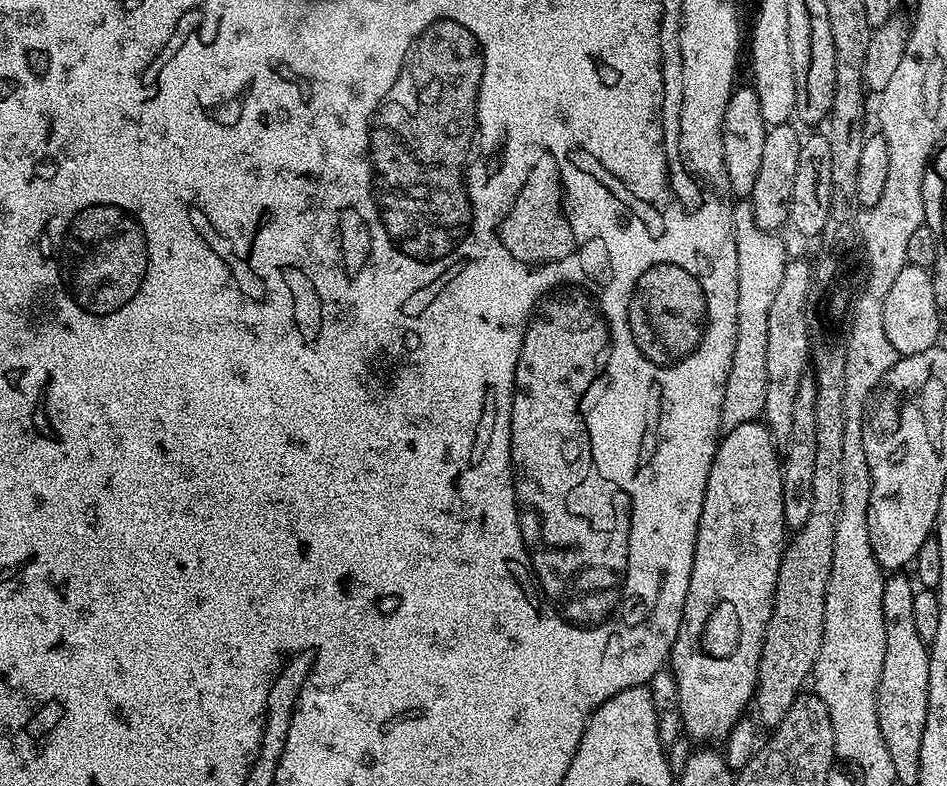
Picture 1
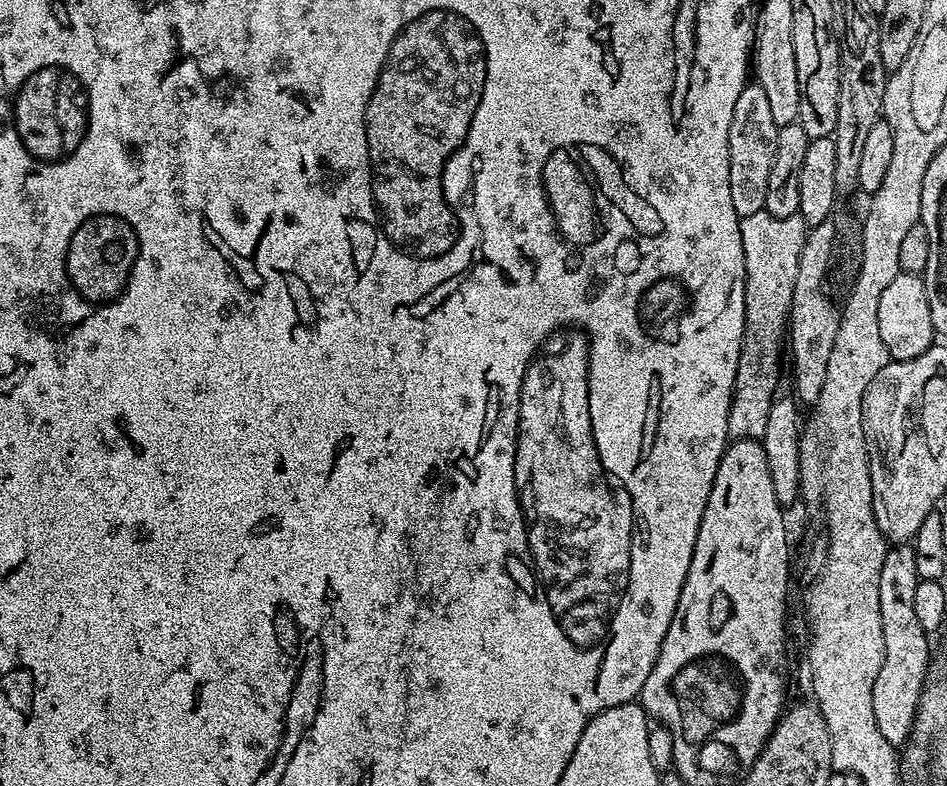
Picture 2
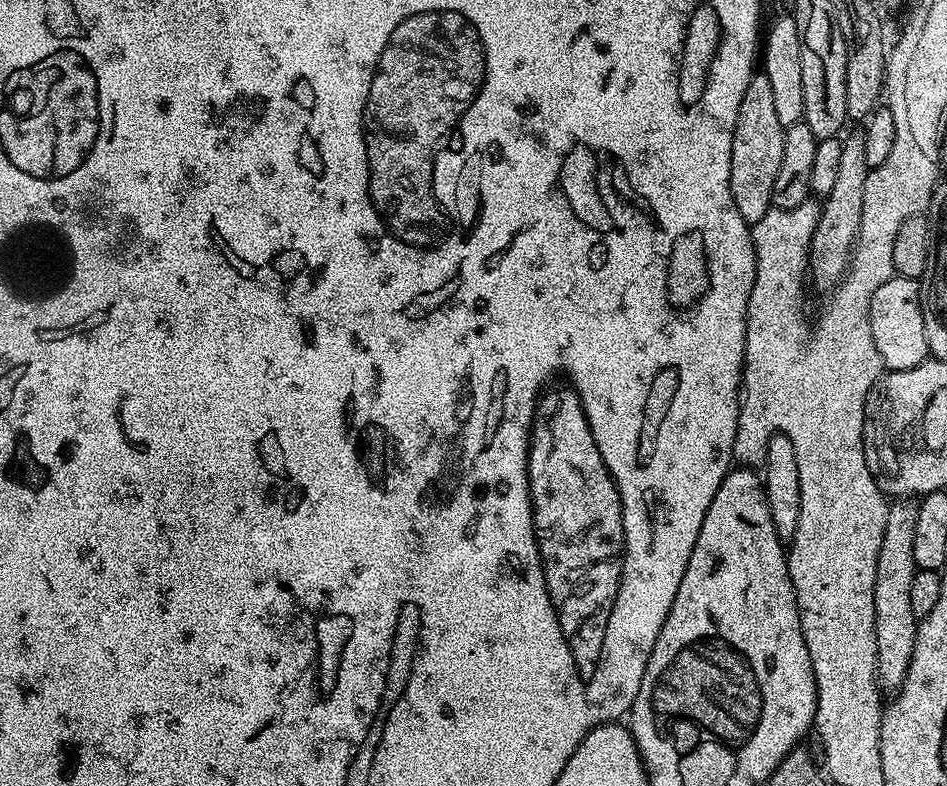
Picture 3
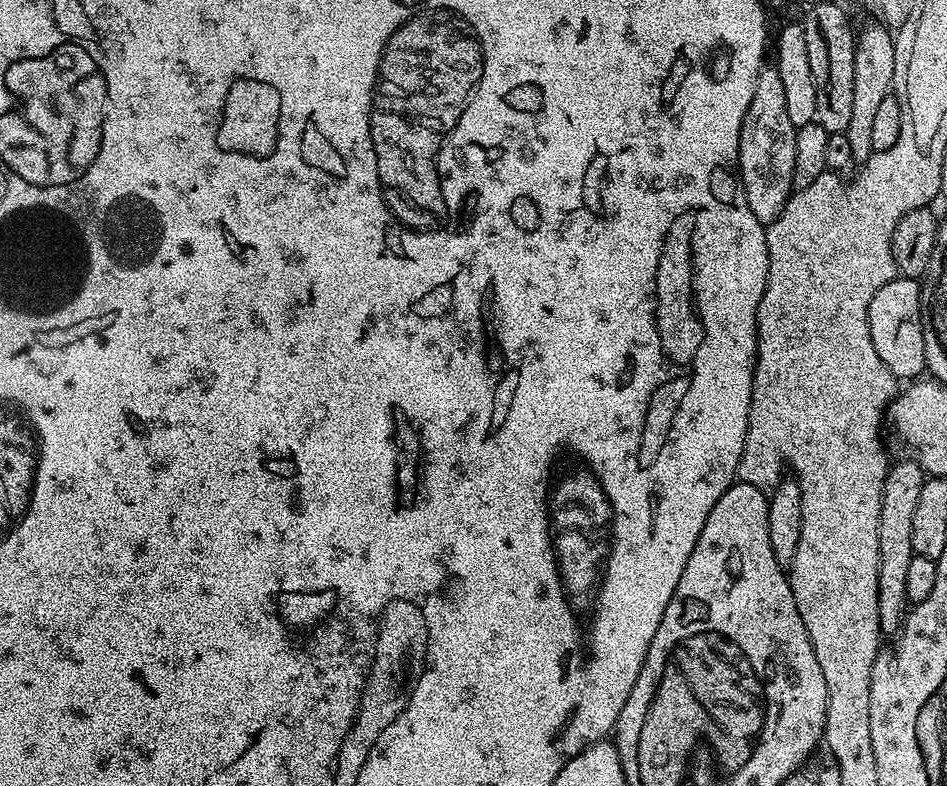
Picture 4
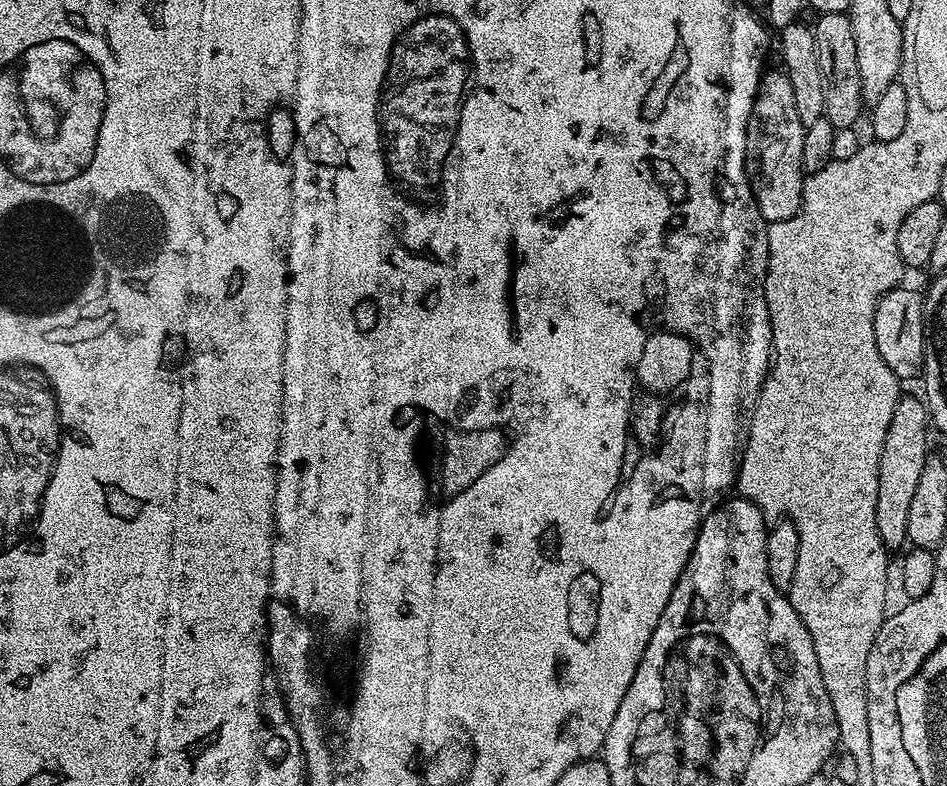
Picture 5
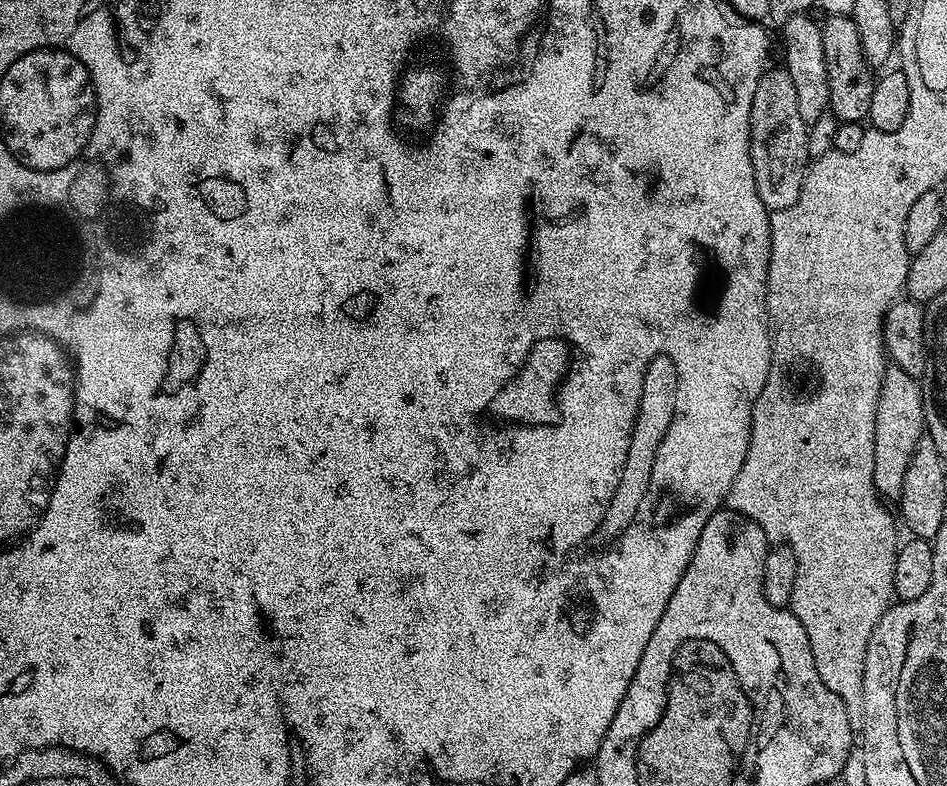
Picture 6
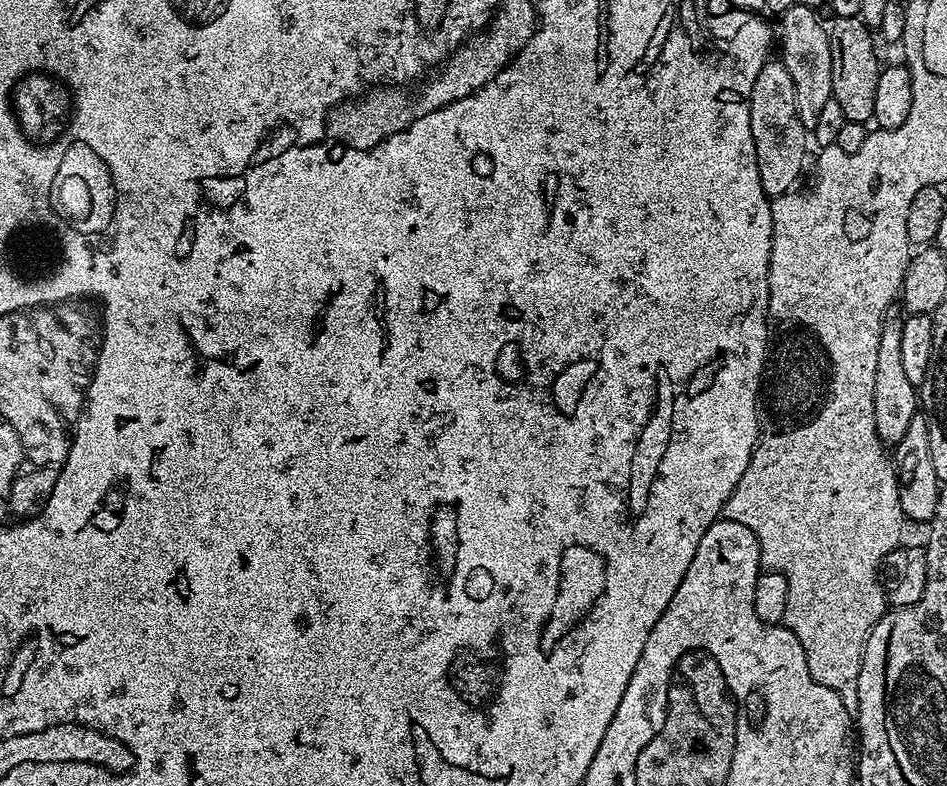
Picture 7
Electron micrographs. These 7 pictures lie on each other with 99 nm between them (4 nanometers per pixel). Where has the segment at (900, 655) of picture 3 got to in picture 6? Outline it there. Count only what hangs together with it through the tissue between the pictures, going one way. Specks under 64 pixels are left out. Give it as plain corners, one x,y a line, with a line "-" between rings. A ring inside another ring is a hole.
885,367
874,422
874,486
876,493
885,501
899,501
906,468
910,466
910,458
914,458
914,450
925,434
924,389
921,381
901,368

